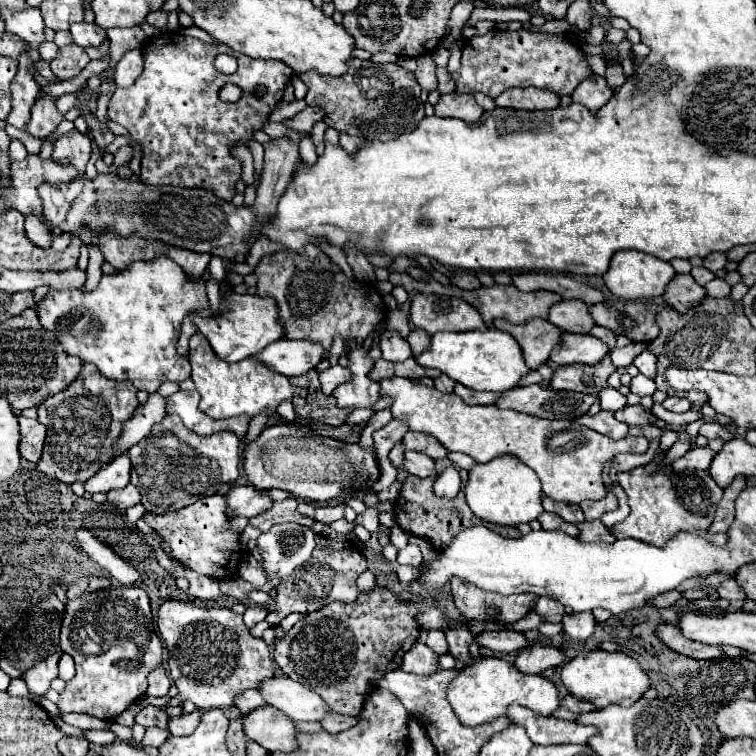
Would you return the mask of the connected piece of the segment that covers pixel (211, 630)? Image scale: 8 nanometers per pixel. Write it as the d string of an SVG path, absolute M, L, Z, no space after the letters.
M168 600L158 610L158 630L160 630L160 636L166 640L166 646L170 652L168 668L170 668L170 676L178 688L180 702L190 700L202 710L230 708L230 706L234 706L234 700L236 700L236 696L240 696L240 692L250 690L250 688L260 688L260 684L264 680L276 676L272 652L266 646L266 642L262 638L254 638L248 632L242 616L234 614L230 608L206 610L206 608L188 604L188 602Z

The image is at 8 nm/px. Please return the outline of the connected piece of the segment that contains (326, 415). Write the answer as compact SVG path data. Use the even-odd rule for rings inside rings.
M310 370L304 376L292 376L290 382L294 386L302 386L308 390L306 398L294 398L294 408L298 412L298 416L302 418L312 418L312 420L320 420L322 424L328 426L338 426L342 422L346 422L348 414L352 412L352 408L338 408L336 406L336 398L334 396L326 396L320 390L320 382L318 382L318 372Z

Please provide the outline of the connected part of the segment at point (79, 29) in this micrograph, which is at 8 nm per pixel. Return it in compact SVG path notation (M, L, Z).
M78 22L70 26L72 38L78 46L86 48L86 46L100 46L102 40L106 38L104 28L100 28L98 24L88 24L88 22Z

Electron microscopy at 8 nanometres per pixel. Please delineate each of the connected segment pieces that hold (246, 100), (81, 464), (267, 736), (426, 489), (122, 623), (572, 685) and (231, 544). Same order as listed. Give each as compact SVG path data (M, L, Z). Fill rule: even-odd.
M162 32L160 36L152 38L152 40L146 44L146 48L144 48L144 70L142 70L142 74L136 78L136 82L134 82L132 86L128 86L128 88L116 88L116 92L112 94L110 104L108 104L108 118L110 118L112 122L122 124L122 126L130 132L130 136L132 136L136 142L142 144L142 180L144 180L144 182L148 182L148 184L174 184L174 186L202 186L202 188L212 190L216 196L220 196L220 198L224 198L224 200L232 200L234 194L236 194L236 186L234 186L234 184L236 184L236 180L240 178L240 162L230 154L230 146L236 144L236 142L246 144L246 142L252 138L252 134L262 128L262 120L266 120L268 114L272 112L272 108L282 100L282 92L284 92L286 80L288 80L292 74L294 74L292 68L288 68L288 64L278 62L278 60L252 60L250 56L238 54L238 52L234 52L232 48L224 46L224 44L220 44L220 46L210 46L210 44L204 44L204 42L196 40L196 38L184 36L182 32ZM218 54L232 54L232 56L236 56L236 60L238 60L238 70L236 70L234 74L222 74L220 70L216 70L216 68L214 68L214 58L216 58ZM226 82L234 82L234 84L238 84L238 86L244 90L244 96L242 96L240 102L236 102L236 104L226 104L226 102L222 102L222 100L218 98L218 90L220 90ZM258 86L264 86L264 88L266 88L266 94L258 96L258 94L256 94L256 88L258 88Z
M82 364L80 376L66 390L62 390L56 396L46 398L38 406L38 422L42 422L48 430L38 468L44 474L58 478L60 482L66 482L66 484L88 482L102 466L106 466L110 460L116 458L116 442L120 440L122 426L126 420L132 418L132 414L140 406L136 394L138 394L138 390L130 380L124 380L124 382L110 380L110 378L104 378L94 364Z
M272 706L256 708L246 714L244 732L268 752L294 752L298 748L298 730L294 722Z
M410 476L402 486L402 492L400 492L398 500L394 502L394 514L396 514L398 526L404 532L426 538L436 550L444 550L444 548L448 548L448 544L452 544L452 540L464 528L472 528L472 526L482 524L482 522L472 514L472 510L468 508L462 492L456 498L446 500L446 498L438 498L434 494L432 486L434 486L434 476L428 476L428 478Z
M110 586L100 592L84 594L78 600L68 600L60 630L60 646L74 658L76 676L66 684L58 708L62 712L84 712L102 720L124 712L136 698L144 696L148 674L162 664L162 642L154 632L148 596L138 586Z
M606 650L580 652L568 664L564 664L562 682L576 698L588 700L596 708L604 708L604 706L610 706L610 704L632 706L650 688L648 674L632 656L628 656L624 652L606 652Z
M214 494L214 496L200 498L198 502L186 506L178 512L168 512L162 516L146 512L144 518L146 518L148 526L152 526L168 542L176 560L180 560L194 572L222 580L226 576L228 578L234 576L238 562L242 560L242 548L240 548L238 534L234 534L228 528L228 518L226 518L224 510L226 510L224 496Z

